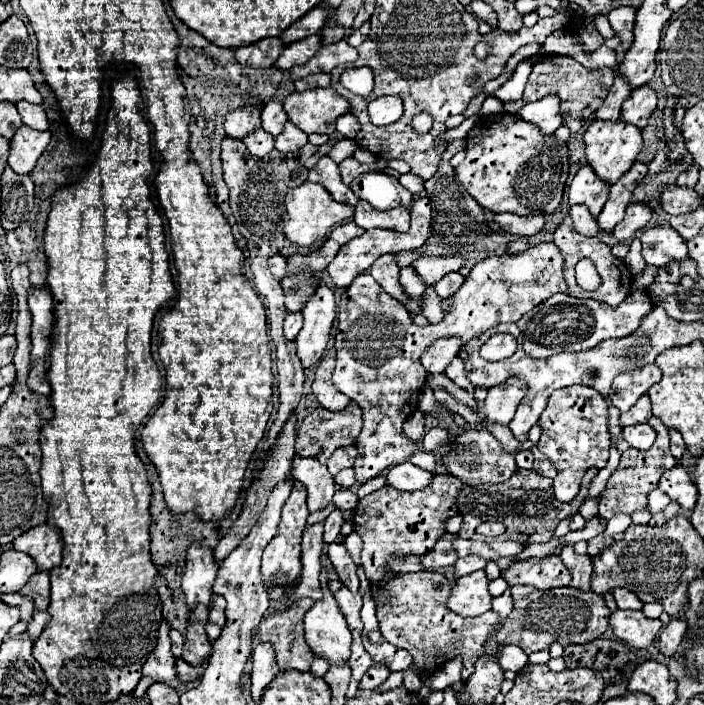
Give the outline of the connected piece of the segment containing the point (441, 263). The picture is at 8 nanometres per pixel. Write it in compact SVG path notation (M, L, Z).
M420 256L418 260L412 262L414 272L426 282L426 284L434 284L438 282L444 274L448 272L456 272L464 266L466 262L462 258L450 256L450 258L442 258L442 256Z

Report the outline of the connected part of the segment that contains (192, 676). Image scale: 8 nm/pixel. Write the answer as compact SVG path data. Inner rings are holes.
M178 660L176 666L178 666L178 678L180 678L182 682L192 682L192 680L196 680L196 678L200 676L200 672L202 672L202 670L198 670L196 666L190 666L190 664L184 662L184 660Z

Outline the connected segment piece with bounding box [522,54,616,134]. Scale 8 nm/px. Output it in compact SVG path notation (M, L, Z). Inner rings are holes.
M544 54L540 60L532 66L526 90L522 100L524 102L536 102L538 98L558 94L560 96L560 114L564 124L570 128L572 134L576 134L580 128L586 128L590 124L590 116L594 110L598 110L614 82L616 74L612 68L594 68L588 70L580 62L572 60L570 56L562 54Z

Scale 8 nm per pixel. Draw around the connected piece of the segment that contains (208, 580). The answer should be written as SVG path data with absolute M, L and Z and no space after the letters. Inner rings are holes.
M194 544L188 548L186 570L182 574L182 592L190 612L196 610L196 606L212 606L212 584L216 570L218 564L214 562L212 550L208 546Z

